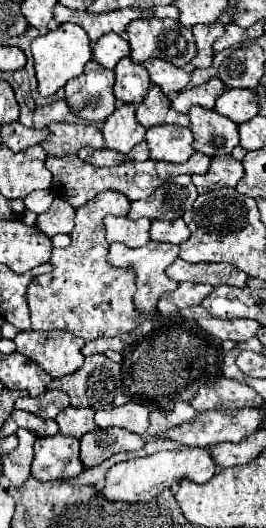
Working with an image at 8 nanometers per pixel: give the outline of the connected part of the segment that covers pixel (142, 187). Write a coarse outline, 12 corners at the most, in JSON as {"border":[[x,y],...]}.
{"border":[[47,155],[51,189],[77,209],[109,189],[145,199],[167,179],[201,175],[207,155],[181,165],[147,159],[93,167]]}

